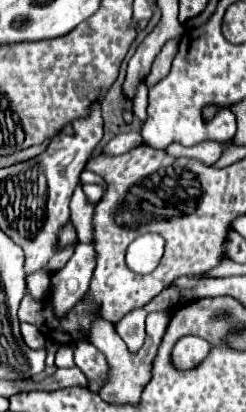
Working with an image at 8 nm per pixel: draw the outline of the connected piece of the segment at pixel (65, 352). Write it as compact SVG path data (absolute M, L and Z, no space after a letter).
M69 345L61 346L55 355L55 366L57 368L71 368L73 364L73 350Z

